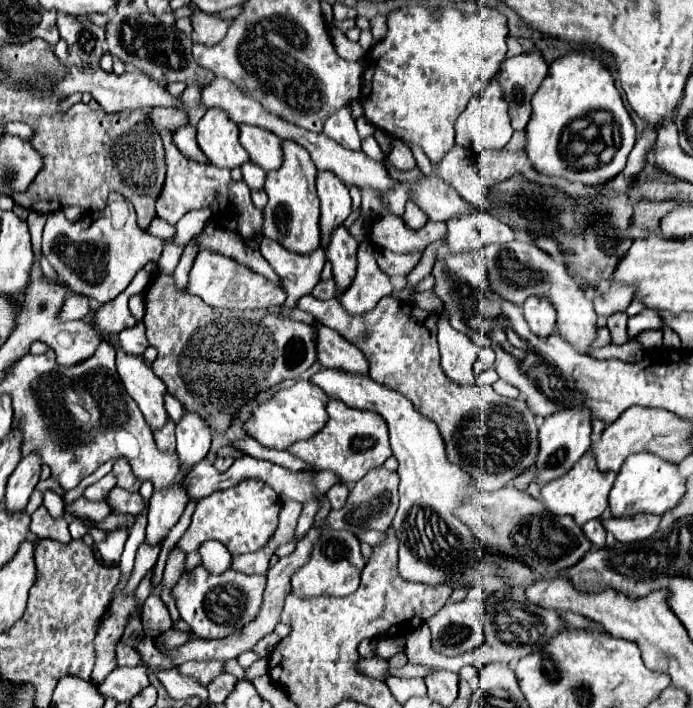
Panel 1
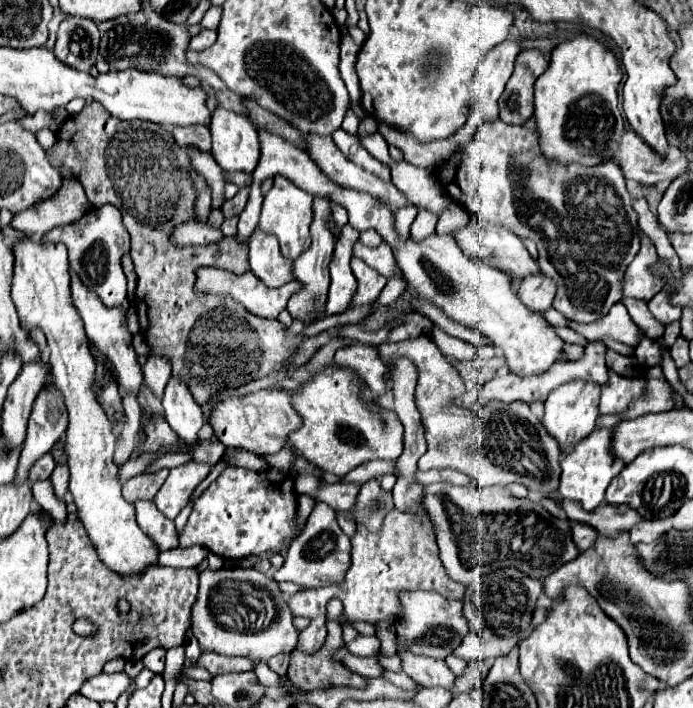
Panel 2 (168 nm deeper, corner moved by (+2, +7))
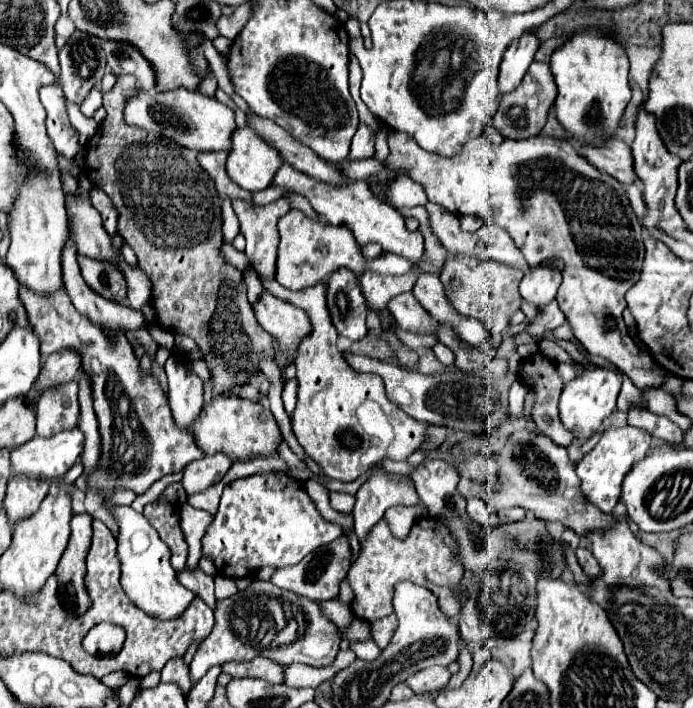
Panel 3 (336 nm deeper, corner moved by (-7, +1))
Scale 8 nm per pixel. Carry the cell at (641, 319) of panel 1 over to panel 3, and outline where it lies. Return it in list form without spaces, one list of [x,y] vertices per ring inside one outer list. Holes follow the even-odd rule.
[[[552,301],[550,305],[538,307],[538,311],[540,311],[538,317],[528,327],[528,335],[534,339],[534,343],[540,343],[544,339],[544,333],[546,331],[552,331],[552,329],[556,329],[558,325],[564,323],[562,311],[558,311],[556,301]]]

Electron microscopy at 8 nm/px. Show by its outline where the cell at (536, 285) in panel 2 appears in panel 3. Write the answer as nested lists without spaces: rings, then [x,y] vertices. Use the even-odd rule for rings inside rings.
[[[552,261],[548,265],[538,265],[524,273],[520,281],[520,295],[536,307],[546,305],[556,297],[560,281],[562,275],[558,269],[554,269]]]

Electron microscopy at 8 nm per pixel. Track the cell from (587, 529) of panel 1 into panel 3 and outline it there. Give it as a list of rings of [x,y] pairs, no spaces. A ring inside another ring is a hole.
[[[576,549],[576,557],[578,557],[578,563],[580,563],[580,567],[584,569],[584,573],[586,575],[590,575],[590,577],[600,577],[602,573],[600,573],[600,565],[598,565],[598,561],[594,559],[594,555],[588,551],[588,549]]]

